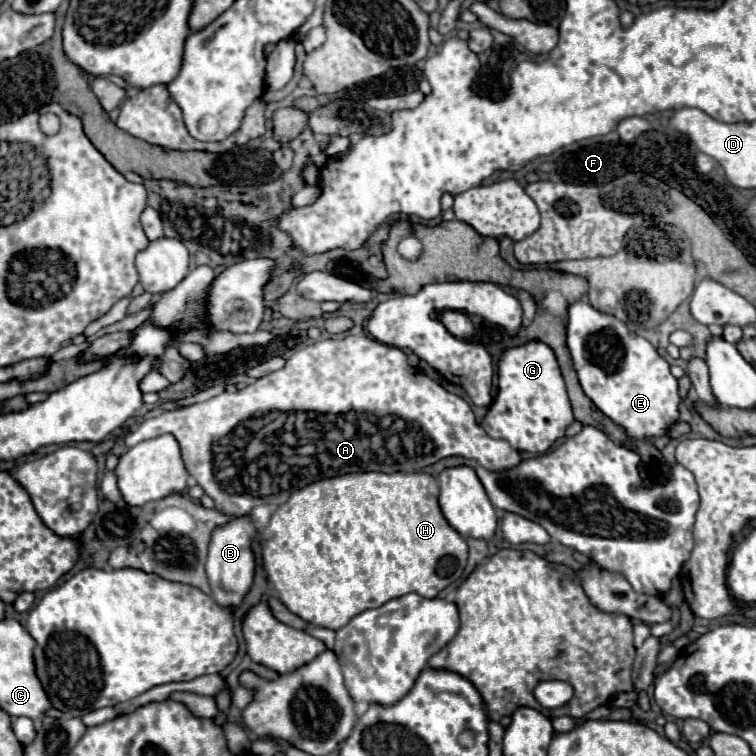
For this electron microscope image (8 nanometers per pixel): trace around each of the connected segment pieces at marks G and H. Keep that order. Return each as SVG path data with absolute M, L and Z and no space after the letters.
M531 340L523 346L505 348L499 362L497 362L497 396L495 396L493 404L489 406L489 412L485 414L483 424L481 424L483 430L487 432L487 436L503 438L519 452L543 454L559 438L565 436L565 428L571 422L573 422L573 412L571 412L569 398L567 398L565 380L561 376L561 370L559 370L559 364L557 364L557 358L555 358L553 350L539 340Z
M355 472L325 478L293 492L263 530L263 562L279 600L305 622L339 630L363 610L379 608L409 592L435 598L463 574L469 554L465 538L447 524L437 498L439 484L427 472Z

